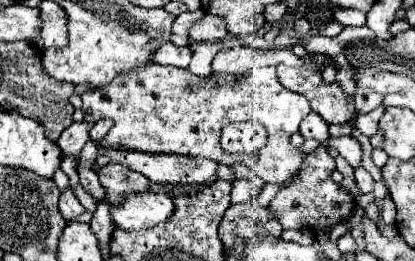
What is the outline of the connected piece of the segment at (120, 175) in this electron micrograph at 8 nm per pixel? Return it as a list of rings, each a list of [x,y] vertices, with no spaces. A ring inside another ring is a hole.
[[[107,163],[105,167],[93,165],[91,169],[99,175],[99,181],[107,191],[105,201],[109,205],[119,205],[119,201],[123,201],[125,193],[141,193],[141,191],[149,189],[147,177],[143,177],[141,173],[135,173],[119,163]]]

